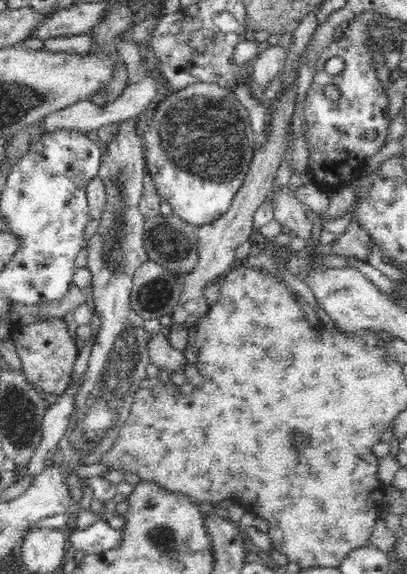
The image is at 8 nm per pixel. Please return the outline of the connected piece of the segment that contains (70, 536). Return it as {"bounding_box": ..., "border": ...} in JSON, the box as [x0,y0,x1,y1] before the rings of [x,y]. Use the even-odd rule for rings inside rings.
{"bounding_box":[66,519,124,557],"border":[[[101,519],[84,530],[74,528],[66,531],[66,535],[70,553],[76,553],[79,557],[92,557],[114,549],[120,543],[124,532],[113,529],[107,521]]]}

